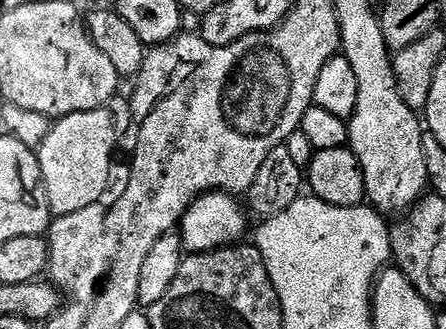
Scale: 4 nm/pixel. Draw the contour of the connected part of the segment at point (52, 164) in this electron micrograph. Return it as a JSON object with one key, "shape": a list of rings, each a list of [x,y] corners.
{"shape":[[[102,108],[91,112],[68,114],[66,118],[56,119],[47,132],[47,140],[43,140],[37,159],[43,172],[43,184],[47,188],[47,200],[51,212],[62,218],[71,212],[79,212],[82,208],[91,208],[102,201],[105,189],[109,186],[109,173],[113,170],[113,153],[117,150],[117,118],[112,109]]]}

